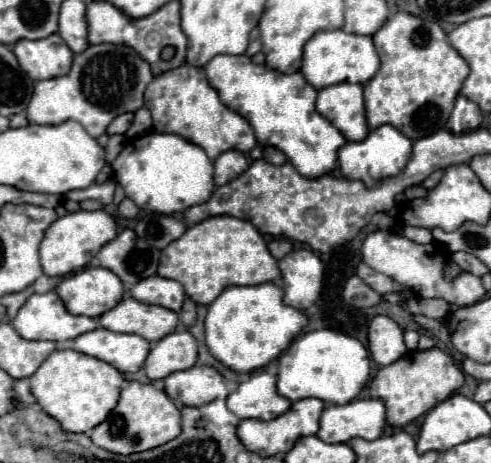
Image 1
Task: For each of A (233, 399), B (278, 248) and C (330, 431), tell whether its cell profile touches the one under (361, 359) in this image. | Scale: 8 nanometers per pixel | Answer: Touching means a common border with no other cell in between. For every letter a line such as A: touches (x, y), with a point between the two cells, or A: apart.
A: touches (278, 390)
B: apart
C: touches (341, 404)

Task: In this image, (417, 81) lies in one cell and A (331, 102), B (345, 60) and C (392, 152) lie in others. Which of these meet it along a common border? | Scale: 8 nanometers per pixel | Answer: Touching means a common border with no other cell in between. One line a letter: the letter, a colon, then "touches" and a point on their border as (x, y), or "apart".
A: touches (364, 107)
B: touches (379, 60)
C: touches (394, 127)

